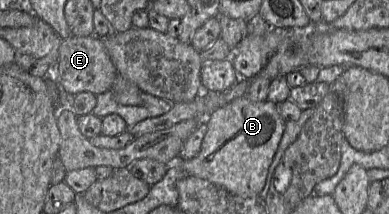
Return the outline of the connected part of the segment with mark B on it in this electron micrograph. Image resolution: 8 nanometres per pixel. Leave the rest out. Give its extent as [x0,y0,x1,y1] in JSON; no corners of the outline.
[179,96,285,197]

